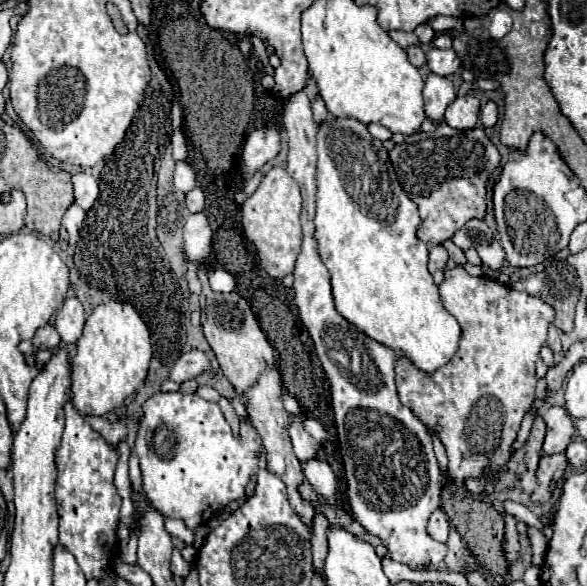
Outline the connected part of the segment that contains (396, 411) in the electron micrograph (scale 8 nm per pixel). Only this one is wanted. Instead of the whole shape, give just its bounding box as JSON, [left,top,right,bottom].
[281,90,445,570]

